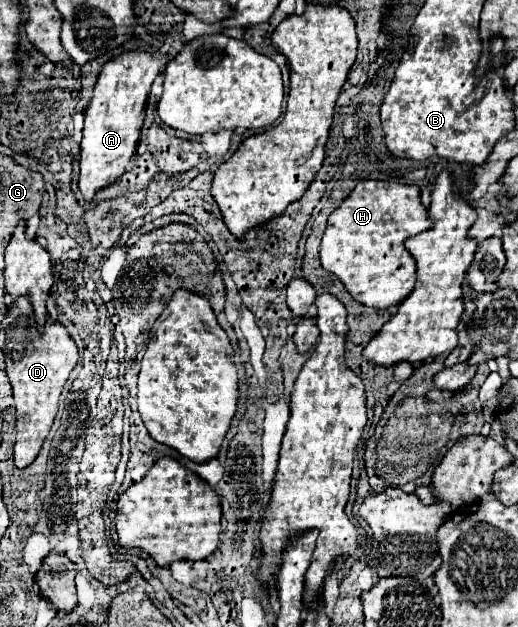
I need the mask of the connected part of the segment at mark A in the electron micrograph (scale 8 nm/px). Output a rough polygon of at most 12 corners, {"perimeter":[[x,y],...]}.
{"perimeter":[[128,50],[96,80],[82,130],[86,200],[136,152],[154,78],[174,58]]}

